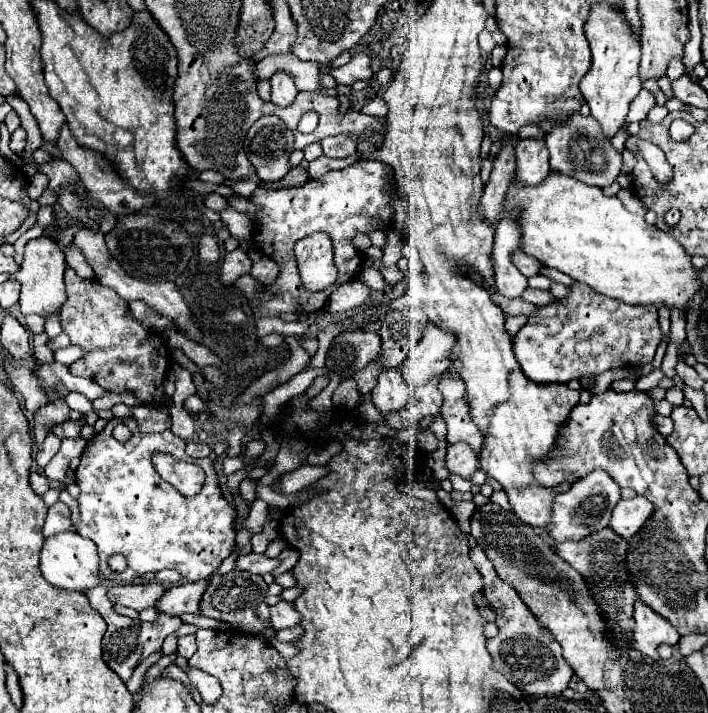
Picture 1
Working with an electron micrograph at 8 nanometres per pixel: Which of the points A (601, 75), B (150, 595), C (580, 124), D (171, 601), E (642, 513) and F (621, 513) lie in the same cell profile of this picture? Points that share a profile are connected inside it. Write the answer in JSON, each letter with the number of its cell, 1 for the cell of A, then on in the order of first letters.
{"A":1,"B":2,"C":3,"D":4,"E":5,"F":5}

